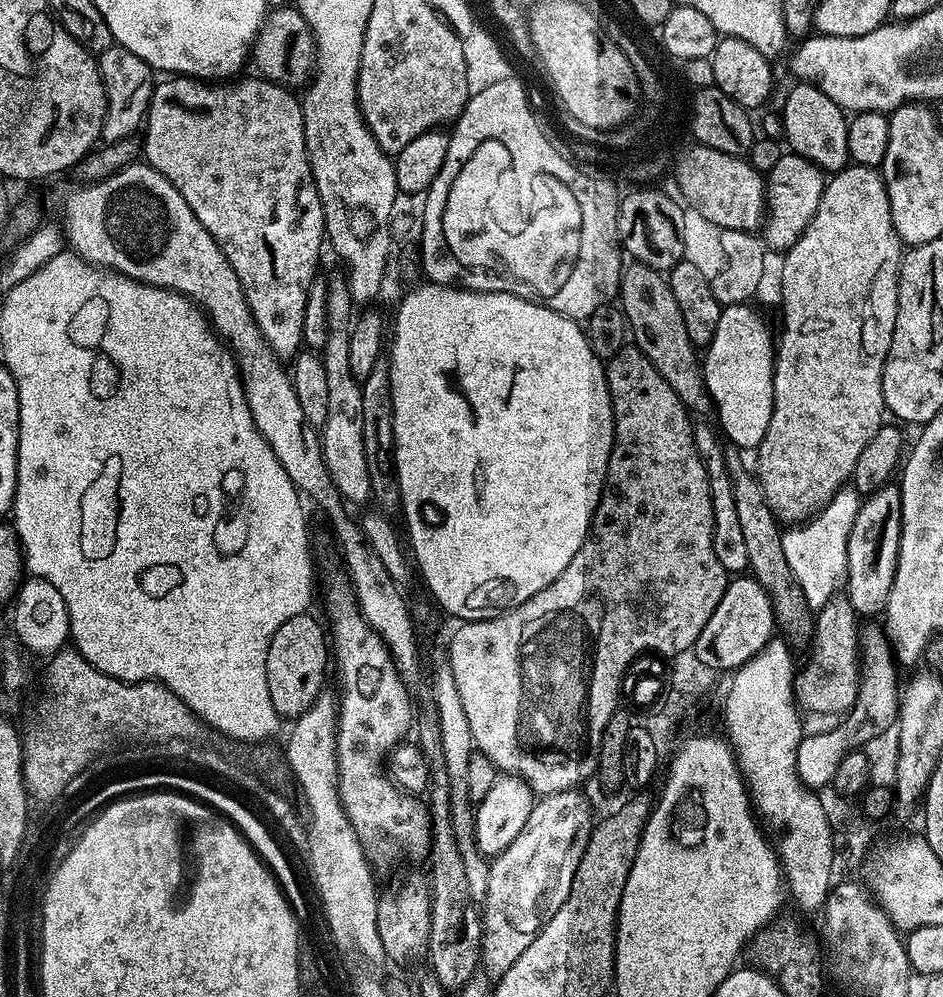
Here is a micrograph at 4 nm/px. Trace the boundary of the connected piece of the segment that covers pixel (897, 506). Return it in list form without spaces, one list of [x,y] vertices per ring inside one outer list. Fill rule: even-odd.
[[[885,486],[879,492],[871,493],[861,503],[854,518],[854,526],[848,539],[848,574],[846,577],[846,595],[854,610],[861,617],[879,617],[894,582],[898,550],[900,549],[900,519],[902,502],[900,490],[896,486]]]

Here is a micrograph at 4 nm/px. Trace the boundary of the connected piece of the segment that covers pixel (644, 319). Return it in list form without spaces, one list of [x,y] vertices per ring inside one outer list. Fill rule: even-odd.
[[[628,263],[623,265],[620,273],[618,304],[624,309],[628,331],[635,347],[640,349],[641,356],[650,358],[658,374],[662,374],[662,378],[670,382],[670,390],[678,394],[684,405],[693,409],[696,407],[700,414],[704,414],[707,408],[709,411],[713,407],[713,402],[704,381],[702,360],[698,355],[697,345],[692,343],[690,334],[686,334],[682,310],[678,310],[678,302],[674,302],[674,294],[670,290],[665,273],[649,264]]]

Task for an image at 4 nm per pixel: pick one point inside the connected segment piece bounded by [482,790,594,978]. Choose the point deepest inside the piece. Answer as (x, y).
(528, 882)

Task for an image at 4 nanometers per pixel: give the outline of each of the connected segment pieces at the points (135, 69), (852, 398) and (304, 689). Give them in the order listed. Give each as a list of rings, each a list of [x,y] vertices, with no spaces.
[[[113,46],[99,53],[100,80],[104,84],[104,121],[100,127],[99,139],[107,144],[117,144],[137,135],[148,115],[148,102],[154,87],[154,70],[138,54]]]
[[[853,163],[835,173],[824,185],[824,193],[818,202],[818,210],[814,218],[806,226],[798,242],[794,242],[794,246],[783,253],[784,265],[780,268],[780,300],[784,303],[784,337],[781,340],[779,337],[778,347],[774,352],[776,377],[774,378],[774,406],[770,414],[770,426],[766,430],[766,438],[760,443],[758,449],[758,455],[760,455],[758,479],[764,488],[769,504],[772,505],[772,511],[777,514],[789,512],[792,516],[808,518],[827,504],[834,493],[839,491],[851,477],[852,471],[856,469],[858,454],[866,450],[866,442],[870,442],[870,438],[878,434],[878,430],[886,420],[882,374],[896,325],[902,241],[892,221],[888,187],[884,184],[883,175],[877,169],[875,172],[874,169],[875,167],[867,164]]]
[[[312,614],[295,616],[278,626],[274,638],[270,638],[270,646],[266,654],[266,686],[270,686],[270,702],[274,702],[274,710],[280,717],[300,716],[316,700],[317,693],[322,690],[320,682],[324,676],[325,660],[324,632]]]

